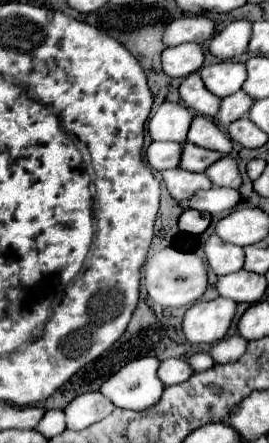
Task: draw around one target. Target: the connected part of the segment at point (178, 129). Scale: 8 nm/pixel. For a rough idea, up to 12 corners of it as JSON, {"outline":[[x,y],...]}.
{"outline":[[165,101],[149,119],[155,141],[187,137],[193,113],[181,103]]}

